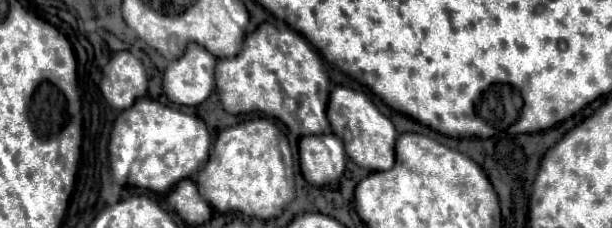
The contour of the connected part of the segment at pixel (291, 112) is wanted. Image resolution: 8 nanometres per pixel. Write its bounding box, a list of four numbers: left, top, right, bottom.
[215,24,329,136]

